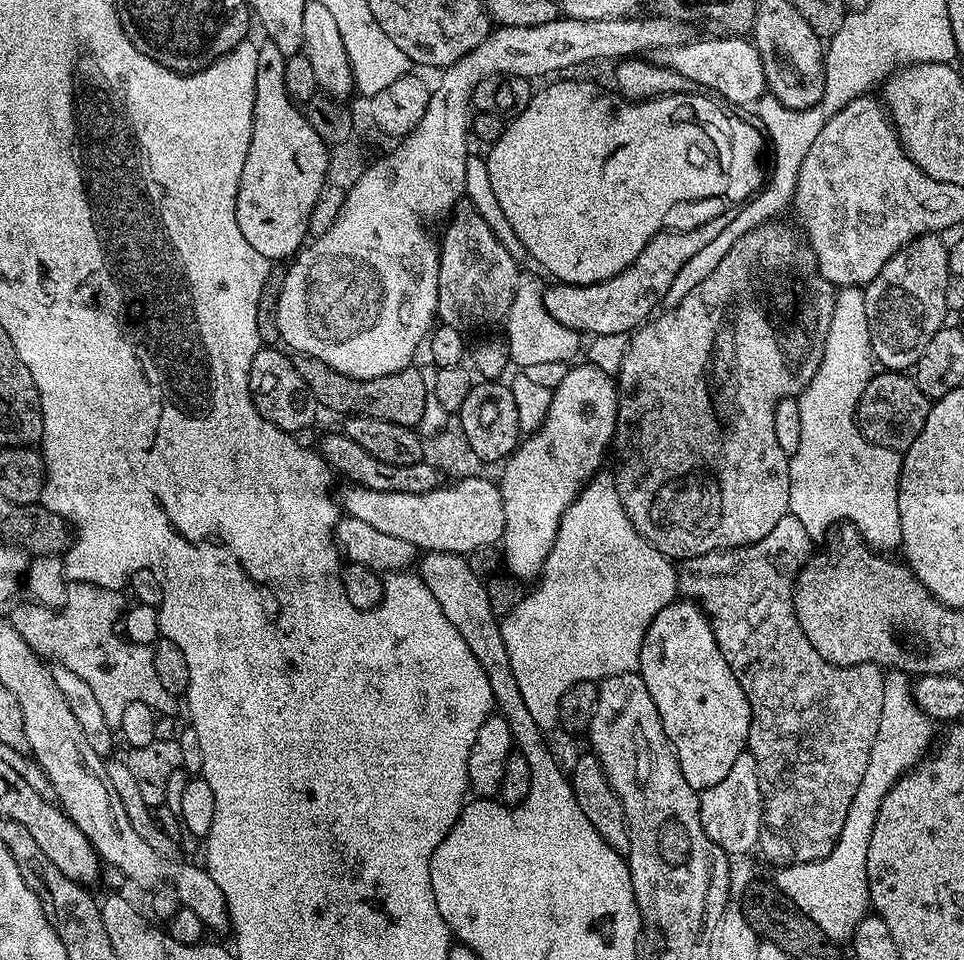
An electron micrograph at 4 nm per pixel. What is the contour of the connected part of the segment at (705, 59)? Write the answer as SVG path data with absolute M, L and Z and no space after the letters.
M723 34L712 39L716 40L694 38L677 48L659 48L654 54L655 63L680 72L682 78L690 78L690 82L698 82L701 89L709 93L717 92L712 94L719 97L721 101L729 100L732 104L755 105L766 92L762 58L758 54L755 43L744 36Z

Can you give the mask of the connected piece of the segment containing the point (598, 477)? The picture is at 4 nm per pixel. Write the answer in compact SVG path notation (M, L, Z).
M601 470L585 484L584 489L574 498L574 502L562 514L562 522L558 526L558 534L554 538L554 546L546 558L544 568L540 571L536 589L529 591L524 600L514 610L512 616L512 657L510 666L514 670L514 678L520 676L518 690L524 684L556 684L552 688L552 704L544 700L548 696L548 688L536 688L532 696L540 696L540 700L528 700L526 706L538 727L549 724L555 729L560 723L558 706L562 702L560 684L566 690L578 682L591 680L599 682L606 676L634 672L640 666L640 651L646 630L650 622L667 604L677 599L676 587L677 565L661 552L630 522L622 502L618 498L615 479Z

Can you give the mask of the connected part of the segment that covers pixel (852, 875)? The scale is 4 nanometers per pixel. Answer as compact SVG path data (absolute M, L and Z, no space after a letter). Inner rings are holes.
M889 671L883 677L884 697L882 698L882 722L878 722L878 738L874 738L874 750L870 750L870 762L866 765L866 775L861 779L857 793L850 802L849 811L842 824L842 833L834 850L824 859L808 863L783 865L774 876L775 887L788 884L788 876L816 876L816 892L808 888L808 900L804 900L804 888L796 892L792 884L792 896L808 908L810 918L824 934L837 942L851 939L858 922L869 913L869 880L866 878L866 852L870 836L873 834L877 812L889 790L912 768L915 768L933 747L932 727L934 721L916 704L914 684L908 673ZM928 748L928 749L927 749ZM925 751L925 752L924 752Z

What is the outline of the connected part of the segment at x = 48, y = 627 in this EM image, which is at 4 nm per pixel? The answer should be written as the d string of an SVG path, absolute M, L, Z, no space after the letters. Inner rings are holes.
M73 583L68 590L68 601L58 611L42 604L29 602L10 613L14 630L26 638L30 647L45 661L66 666L74 670L82 682L94 690L106 722L119 729L122 714L130 702L144 702L156 714L172 718L177 715L177 697L162 687L158 673L154 670L152 650L146 644L129 644L112 629L112 619L119 617L126 607L121 593L114 588L103 588L93 584Z

